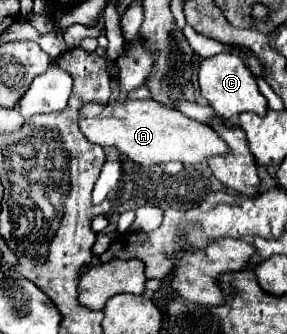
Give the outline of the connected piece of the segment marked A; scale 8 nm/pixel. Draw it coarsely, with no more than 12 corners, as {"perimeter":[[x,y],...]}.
{"perimeter":[[151,99],[89,103],[79,127],[145,167],[229,153]]}

